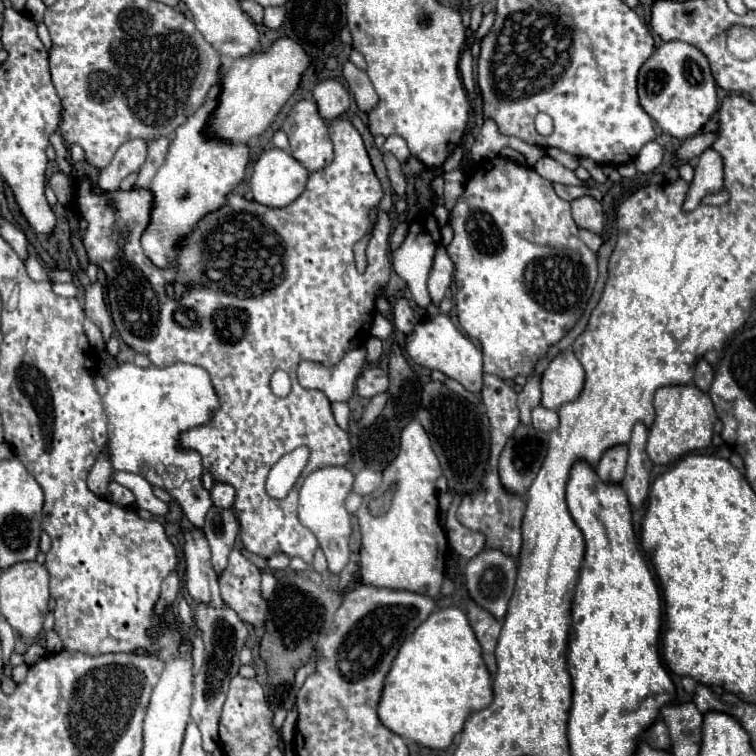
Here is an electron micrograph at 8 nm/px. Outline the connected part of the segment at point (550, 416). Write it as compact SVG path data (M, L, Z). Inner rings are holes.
M536 407L532 411L532 427L538 431L552 431L558 427L558 413L544 409L544 407Z

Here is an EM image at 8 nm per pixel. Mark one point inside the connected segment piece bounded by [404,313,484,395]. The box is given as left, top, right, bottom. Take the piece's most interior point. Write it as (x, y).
(437, 344)

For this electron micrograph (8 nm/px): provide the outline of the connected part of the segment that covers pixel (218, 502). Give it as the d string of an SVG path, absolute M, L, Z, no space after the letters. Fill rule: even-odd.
M214 483L212 487L212 503L216 507L232 507L234 501L234 487L228 483Z

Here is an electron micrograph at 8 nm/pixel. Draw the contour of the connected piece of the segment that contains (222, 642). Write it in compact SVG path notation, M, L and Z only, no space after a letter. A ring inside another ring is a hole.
M198 605L194 619L196 619L196 625L202 629L202 637L204 637L204 645L206 645L206 659L204 659L204 665L200 667L198 675L194 677L194 701L192 701L190 715L192 715L194 723L198 723L198 729L204 739L204 749L208 753L212 753L218 749L220 713L222 713L222 705L226 699L228 681L232 679L232 675L238 673L238 667L240 667L238 655L248 637L248 627L238 619L238 615L230 607L214 609L208 605Z

